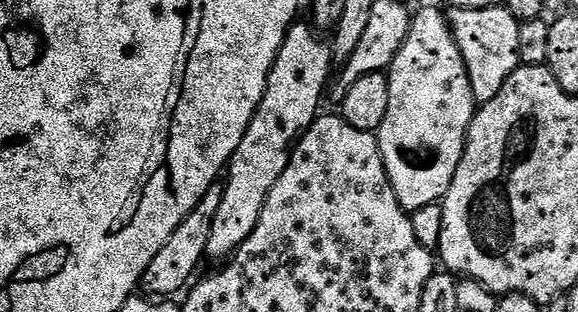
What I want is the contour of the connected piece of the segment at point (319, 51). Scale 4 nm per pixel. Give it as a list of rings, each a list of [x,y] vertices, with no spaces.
[[[294,22],[285,34],[283,45],[275,57],[275,65],[267,77],[263,101],[259,101],[259,109],[255,109],[255,117],[251,117],[251,125],[247,125],[247,133],[243,133],[239,149],[235,149],[229,158],[227,174],[223,179],[223,201],[219,201],[215,221],[211,221],[211,237],[207,237],[205,253],[210,260],[228,260],[240,249],[243,241],[247,241],[255,225],[259,225],[263,205],[275,181],[283,177],[283,169],[287,169],[292,161],[297,142],[308,133],[322,110],[321,98],[327,95],[331,83],[329,70],[335,67],[333,48],[316,35],[318,32],[308,22],[301,22]]]

